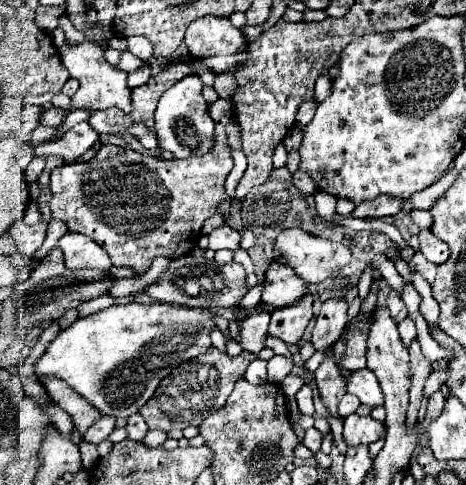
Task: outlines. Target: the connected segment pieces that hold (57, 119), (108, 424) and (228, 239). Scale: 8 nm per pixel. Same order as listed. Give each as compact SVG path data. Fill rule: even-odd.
M55 109L55 111L43 111L41 117L39 117L39 125L49 125L49 127L55 127L63 121L65 117L65 111L63 109Z
M101 417L97 423L93 423L93 425L85 431L83 441L97 445L97 443L101 443L103 439L107 439L107 435L113 431L113 427L115 427L115 417Z
M223 223L223 227L215 227L215 231L209 233L209 249L235 251L235 249L239 249L239 239L241 239L241 235L237 231L233 231L227 223Z

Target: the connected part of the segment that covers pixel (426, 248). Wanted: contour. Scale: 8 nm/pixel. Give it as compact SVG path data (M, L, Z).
M421 229L419 231L419 251L425 255L427 261L437 263L437 265L445 263L447 257L449 257L447 243L437 239L429 229Z

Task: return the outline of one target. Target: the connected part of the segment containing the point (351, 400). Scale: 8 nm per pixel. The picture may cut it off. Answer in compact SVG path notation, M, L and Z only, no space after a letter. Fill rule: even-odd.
M345 393L343 395L343 399L339 401L339 405L337 405L337 411L339 411L339 417L347 417L347 415L351 415L351 413L355 413L355 409L359 407L359 399L355 397L355 395L349 395L349 393Z

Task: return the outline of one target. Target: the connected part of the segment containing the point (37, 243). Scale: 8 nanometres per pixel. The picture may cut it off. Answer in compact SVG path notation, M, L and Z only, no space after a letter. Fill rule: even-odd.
M23 221L15 223L11 227L11 235L15 239L15 247L17 251L21 251L23 255L33 255L45 241L45 233L47 233L47 223L35 223L35 225L25 225Z

